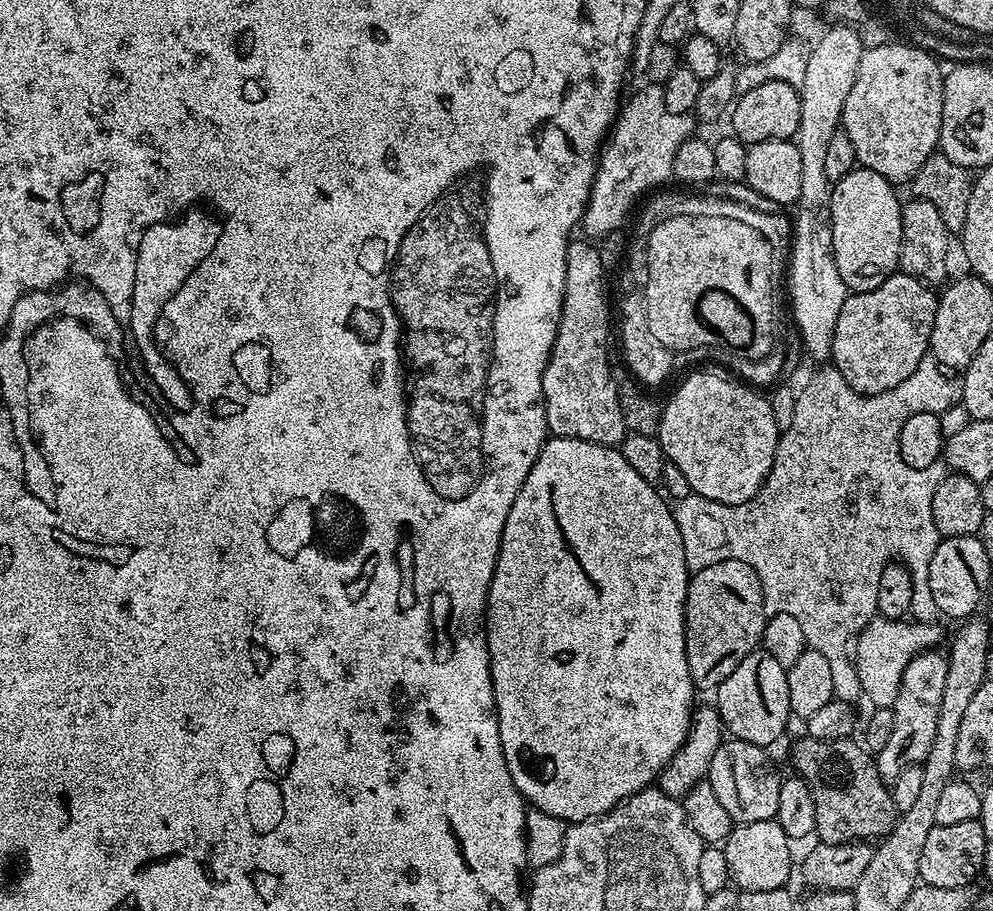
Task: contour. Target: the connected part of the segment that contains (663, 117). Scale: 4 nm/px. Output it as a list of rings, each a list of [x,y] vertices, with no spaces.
[[[648,82],[644,86],[629,100],[627,97],[623,101],[612,131],[608,133],[600,149],[596,177],[582,221],[585,237],[601,238],[611,231],[623,229],[624,219],[628,215],[631,217],[637,207],[636,199],[643,192],[651,193],[667,185],[664,184],[667,180],[673,179],[674,154],[678,154],[678,146],[682,146],[682,142],[693,135],[693,117],[670,114],[670,110],[666,110],[666,94],[661,85]]]

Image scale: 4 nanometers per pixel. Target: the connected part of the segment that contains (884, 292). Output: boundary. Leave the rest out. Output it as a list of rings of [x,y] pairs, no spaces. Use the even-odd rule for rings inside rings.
[[[901,271],[886,278],[886,282],[874,290],[849,294],[842,306],[842,314],[838,314],[838,326],[834,326],[830,360],[855,392],[862,396],[873,396],[894,390],[894,386],[906,382],[906,378],[918,370],[918,362],[922,362],[922,358],[930,352],[928,343],[934,330],[937,299],[937,293],[924,281]]]

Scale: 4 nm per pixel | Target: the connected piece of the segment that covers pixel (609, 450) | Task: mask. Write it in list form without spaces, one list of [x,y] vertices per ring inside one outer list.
[[[552,436],[545,440],[530,474],[526,474],[526,482],[522,482],[522,486],[518,490],[518,498],[514,498],[514,506],[510,506],[510,514],[506,514],[506,526],[502,530],[498,562],[488,587],[488,610],[486,613],[490,674],[492,675],[492,689],[496,699],[496,717],[498,718],[498,734],[500,735],[502,754],[506,758],[510,778],[514,778],[514,786],[535,811],[545,812],[550,814],[552,819],[562,820],[568,824],[577,824],[583,820],[595,820],[597,816],[604,816],[607,812],[611,812],[613,808],[617,808],[624,800],[629,800],[635,792],[641,792],[644,788],[649,787],[670,762],[670,758],[674,758],[674,754],[678,754],[682,742],[686,742],[686,734],[688,733],[688,727],[692,724],[692,713],[694,711],[694,703],[692,704],[694,685],[690,678],[690,666],[686,666],[686,638],[684,637],[684,603],[688,593],[689,579],[690,569],[686,566],[686,554],[682,550],[682,534],[678,530],[675,511],[670,507],[669,501],[658,491],[657,485],[646,482],[646,478],[639,476],[630,467],[630,462],[626,462],[626,458],[622,458],[619,447],[595,444],[594,442],[586,442],[578,438],[566,438],[565,436]]]

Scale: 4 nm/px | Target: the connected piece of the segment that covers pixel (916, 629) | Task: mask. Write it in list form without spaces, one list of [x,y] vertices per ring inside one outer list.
[[[877,614],[854,641],[854,663],[863,699],[877,708],[891,708],[898,698],[900,679],[910,662],[920,653],[935,649],[940,640],[940,624],[923,624],[913,618],[891,620]]]

